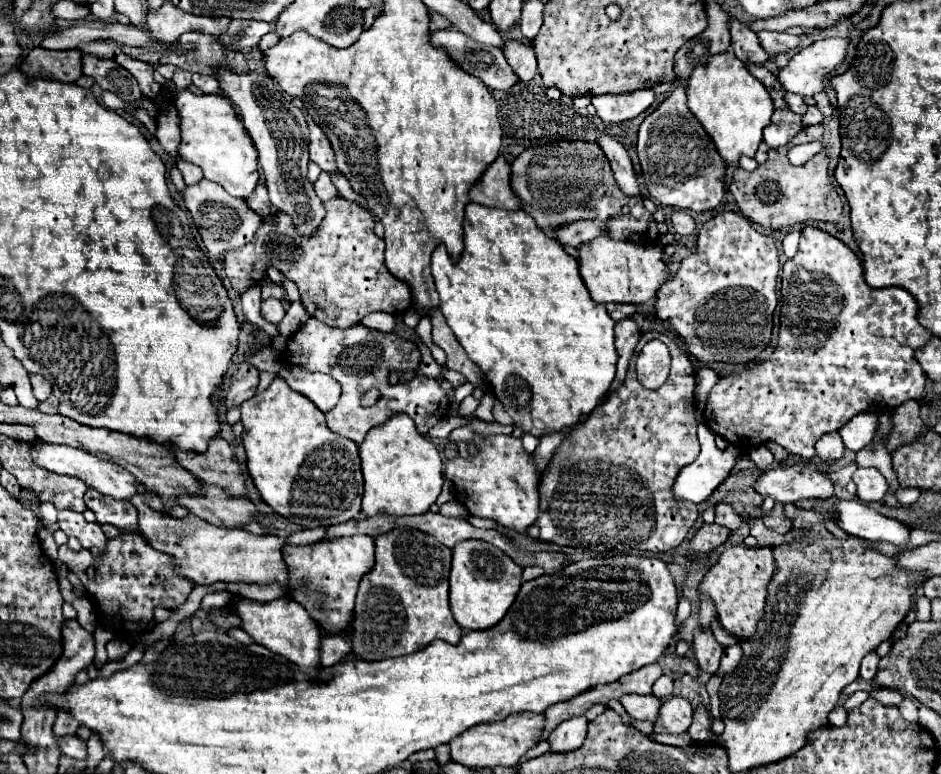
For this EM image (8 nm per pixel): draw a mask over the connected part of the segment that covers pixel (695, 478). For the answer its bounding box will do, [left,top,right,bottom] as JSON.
[674,424,742,504]

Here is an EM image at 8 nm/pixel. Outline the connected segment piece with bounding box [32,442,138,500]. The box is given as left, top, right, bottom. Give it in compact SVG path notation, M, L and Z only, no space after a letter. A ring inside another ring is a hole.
M38 444L32 448L32 458L38 466L50 470L50 472L56 472L56 474L64 474L64 476L74 476L78 480L82 480L86 486L98 490L100 494L104 496L112 496L116 500L130 500L138 490L136 490L136 478L126 472L124 468L120 468L118 464L110 464L110 462L104 462L104 460L98 460L96 456L84 452L84 450L78 450L78 448L72 448L72 446L58 446L58 444Z

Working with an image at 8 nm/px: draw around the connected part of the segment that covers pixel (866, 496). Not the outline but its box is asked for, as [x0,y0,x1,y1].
[852,468,888,502]

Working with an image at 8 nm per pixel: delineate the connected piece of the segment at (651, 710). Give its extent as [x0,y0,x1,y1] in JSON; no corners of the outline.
[620,694,660,722]

